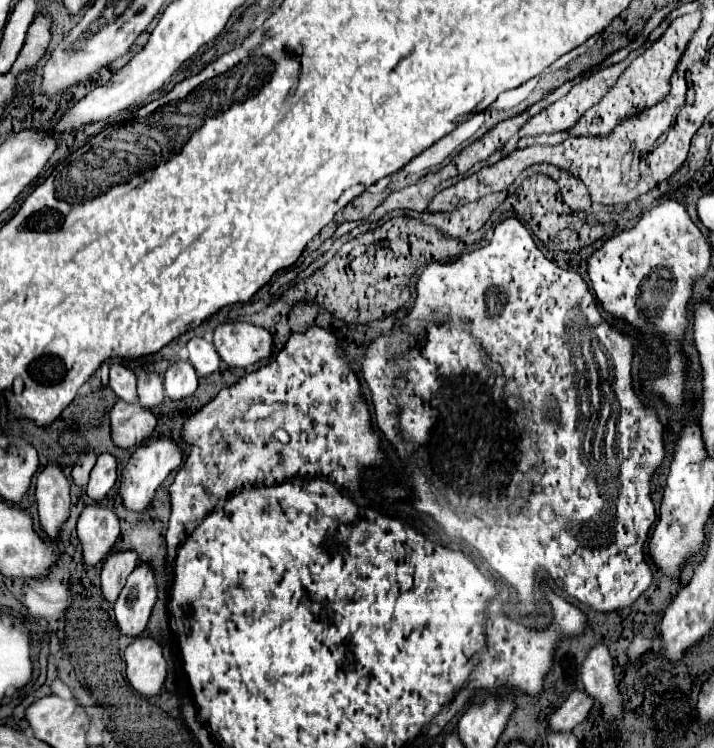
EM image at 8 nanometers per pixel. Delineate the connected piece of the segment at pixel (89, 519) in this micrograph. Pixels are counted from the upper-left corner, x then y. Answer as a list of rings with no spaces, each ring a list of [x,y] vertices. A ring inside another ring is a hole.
[[[86,506],[78,518],[78,540],[84,564],[100,564],[114,550],[118,534],[120,524],[112,510]]]

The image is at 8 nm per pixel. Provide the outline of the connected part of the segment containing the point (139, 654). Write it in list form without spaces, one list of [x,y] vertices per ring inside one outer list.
[[[134,638],[124,658],[130,686],[142,696],[156,696],[166,680],[166,660],[160,644],[152,638]]]

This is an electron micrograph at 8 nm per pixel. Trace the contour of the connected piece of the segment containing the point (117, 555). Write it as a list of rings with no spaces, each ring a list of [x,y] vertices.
[[[112,552],[102,566],[102,596],[108,604],[116,604],[126,578],[136,568],[136,552]]]

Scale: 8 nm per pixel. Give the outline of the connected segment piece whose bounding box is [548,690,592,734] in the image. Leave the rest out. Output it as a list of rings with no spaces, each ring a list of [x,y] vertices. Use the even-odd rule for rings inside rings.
[[[572,692],[568,700],[552,714],[548,722],[548,732],[572,732],[586,716],[588,710],[592,708],[592,698],[586,692]]]

